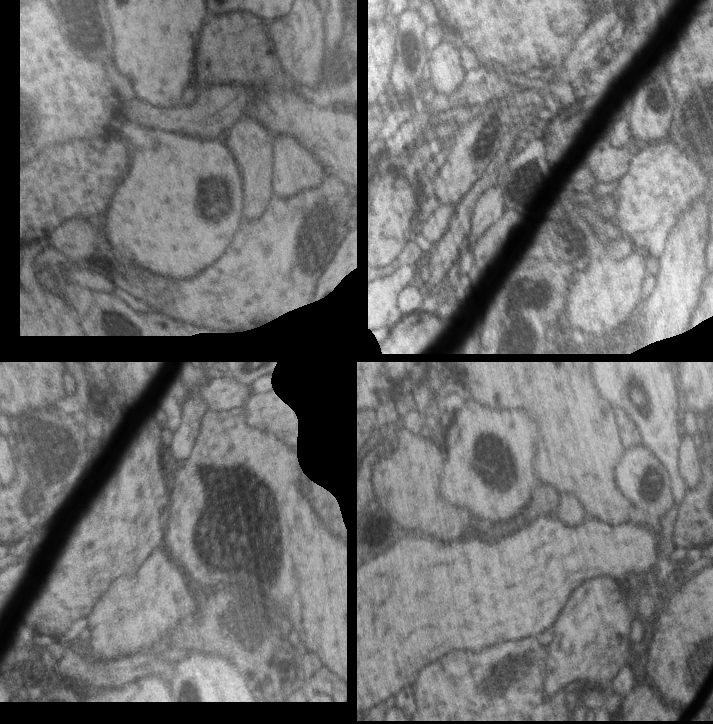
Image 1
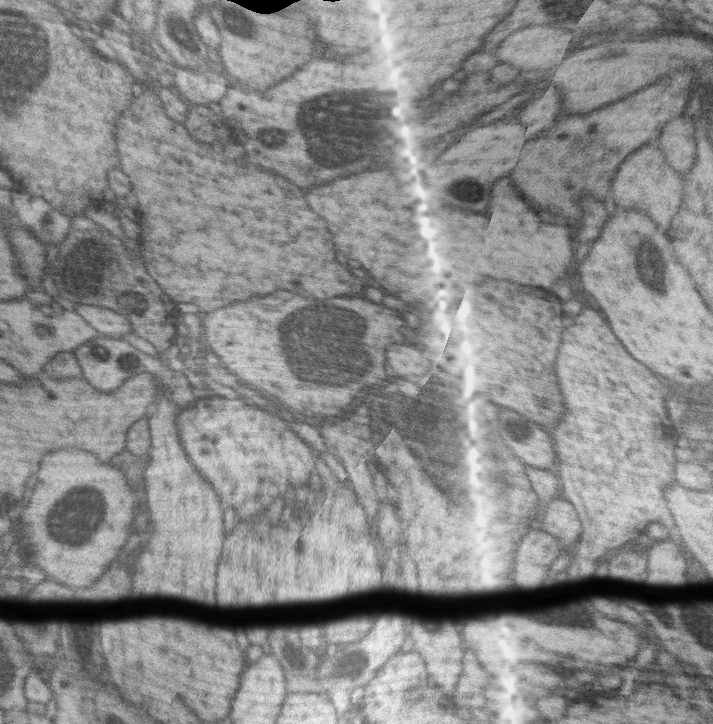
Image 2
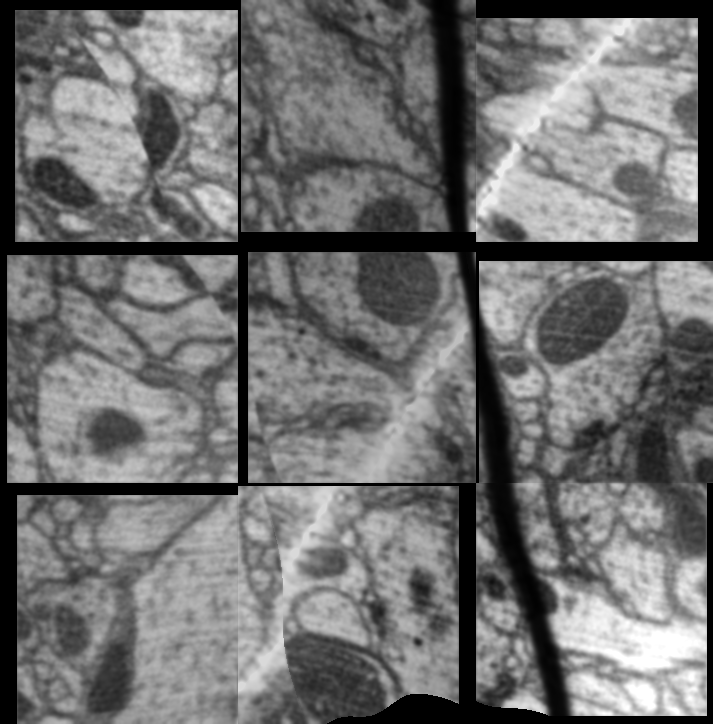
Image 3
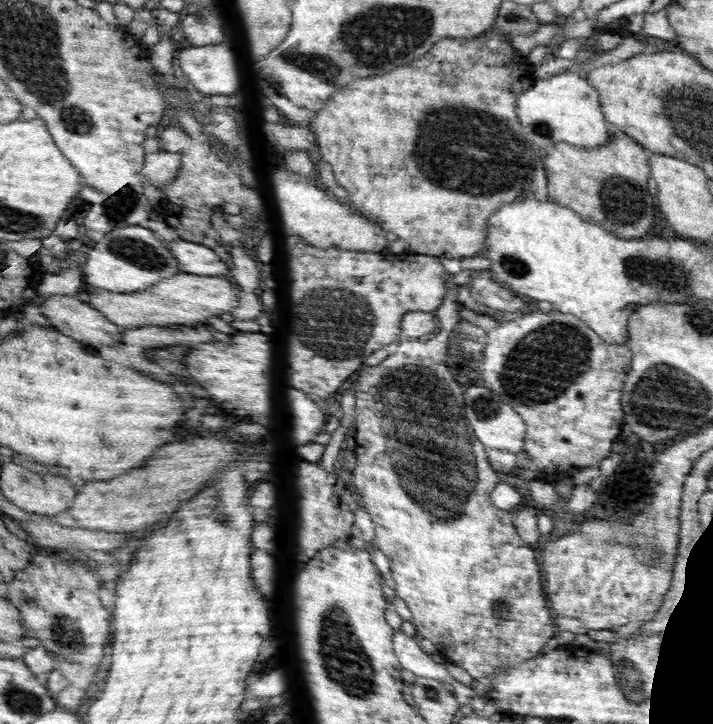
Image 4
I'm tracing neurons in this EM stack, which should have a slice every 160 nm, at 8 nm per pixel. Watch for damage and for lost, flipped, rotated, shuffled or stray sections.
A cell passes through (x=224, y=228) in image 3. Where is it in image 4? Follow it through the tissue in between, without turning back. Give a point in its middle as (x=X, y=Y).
(x=199, y=261)

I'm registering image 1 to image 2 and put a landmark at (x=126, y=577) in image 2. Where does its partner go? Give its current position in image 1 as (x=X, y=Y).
(x=461, y=554)

